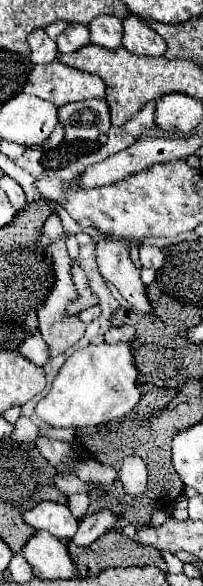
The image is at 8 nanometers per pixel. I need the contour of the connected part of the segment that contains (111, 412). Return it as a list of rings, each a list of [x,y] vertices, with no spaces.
[[[90,344],[76,350],[60,368],[50,392],[38,402],[36,414],[54,428],[88,428],[126,416],[140,400],[136,366],[128,344]]]

